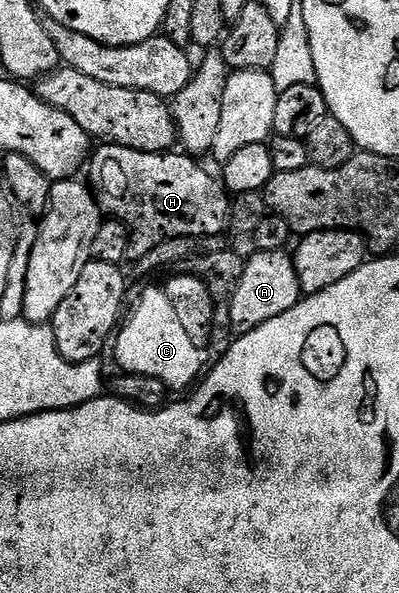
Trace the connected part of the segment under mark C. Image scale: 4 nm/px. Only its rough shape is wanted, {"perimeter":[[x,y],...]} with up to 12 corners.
{"perimeter":[[149,287],[114,340],[117,364],[171,391],[202,370],[189,334]]}

